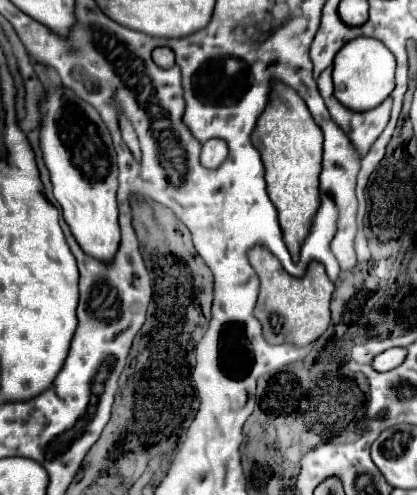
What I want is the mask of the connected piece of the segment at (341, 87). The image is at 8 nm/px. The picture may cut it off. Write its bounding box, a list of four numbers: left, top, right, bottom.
[333,38,395,112]

